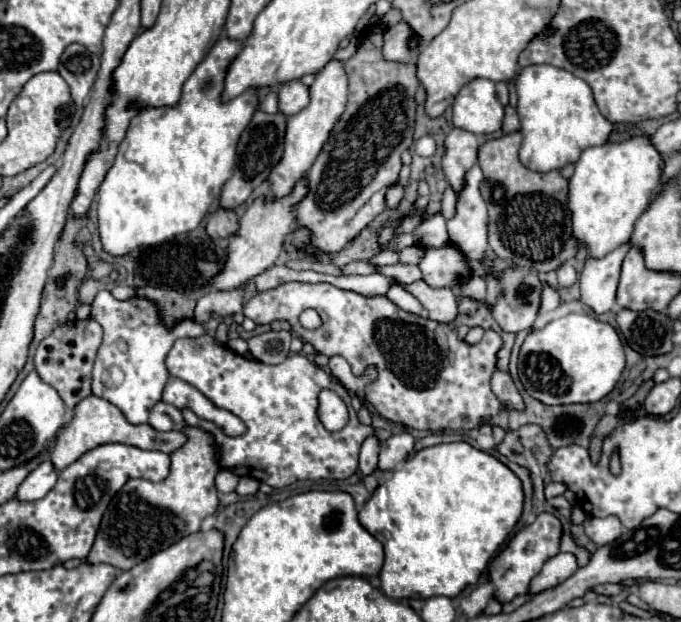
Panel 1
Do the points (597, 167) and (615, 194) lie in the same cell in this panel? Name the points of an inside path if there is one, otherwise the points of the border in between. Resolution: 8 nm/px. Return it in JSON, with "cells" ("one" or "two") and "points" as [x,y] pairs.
{"cells":"one","points":[[601,183]]}

